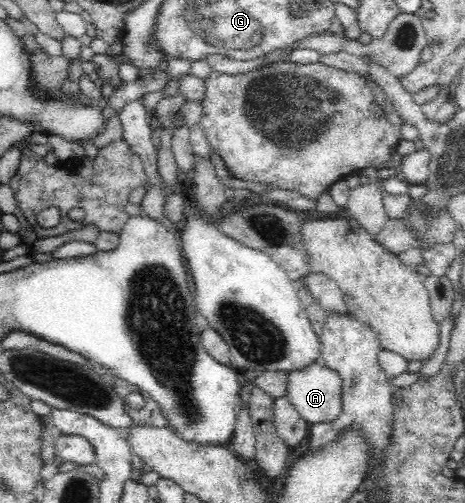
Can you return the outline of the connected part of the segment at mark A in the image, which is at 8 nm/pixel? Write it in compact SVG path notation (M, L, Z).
M315 363L307 370L288 373L286 382L287 399L303 418L303 421L315 425L332 422L340 416L342 412L342 380L336 372L324 364Z

